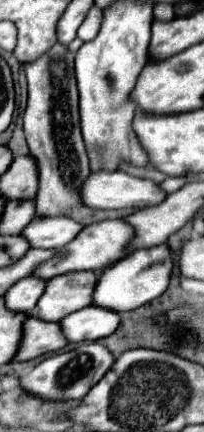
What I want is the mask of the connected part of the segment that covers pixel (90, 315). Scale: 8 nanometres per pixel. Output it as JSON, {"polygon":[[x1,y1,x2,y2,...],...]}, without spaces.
{"polygon":[[83,307,67,317,63,317,61,333,69,343,95,341,111,335,119,325,119,313,109,313,105,309]]}

